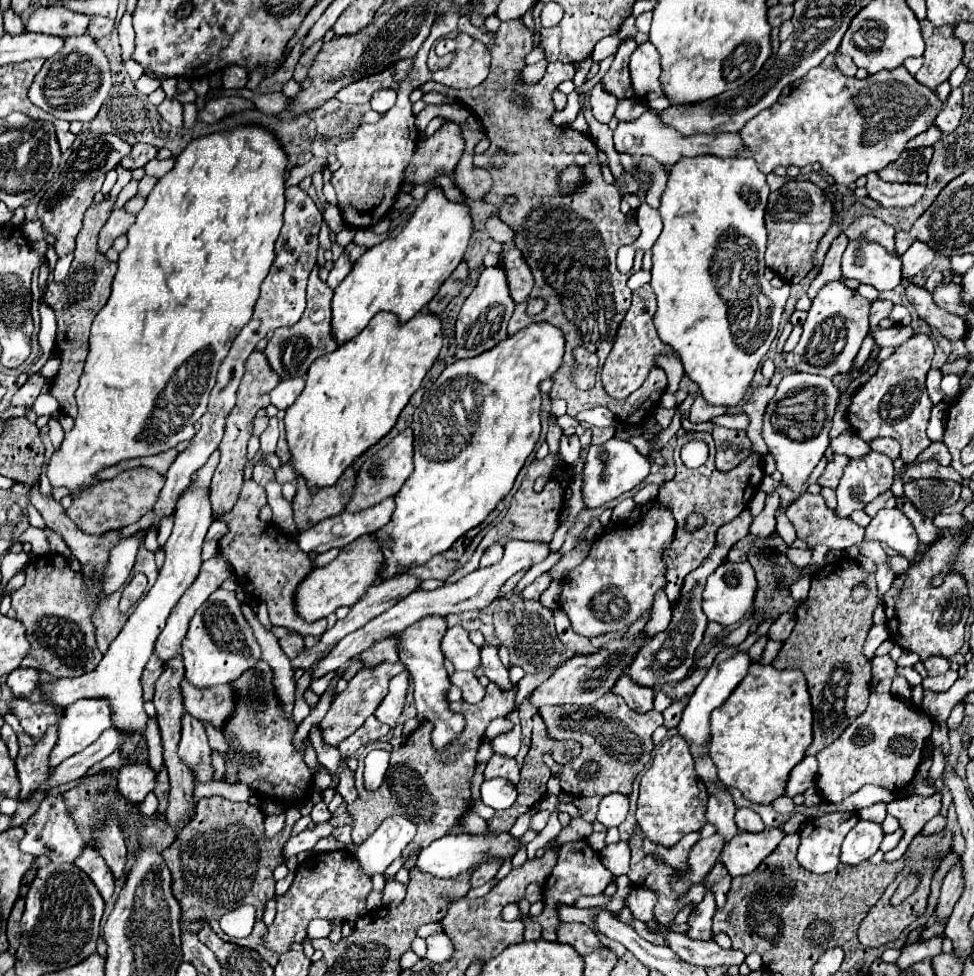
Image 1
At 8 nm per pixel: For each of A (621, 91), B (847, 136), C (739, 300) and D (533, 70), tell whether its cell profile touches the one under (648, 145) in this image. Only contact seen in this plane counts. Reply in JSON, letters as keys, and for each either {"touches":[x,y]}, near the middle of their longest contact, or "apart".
{"A":"apart","B":{"touches":[742,142]},"C":{"touches":[700,155]},"D":"apart"}

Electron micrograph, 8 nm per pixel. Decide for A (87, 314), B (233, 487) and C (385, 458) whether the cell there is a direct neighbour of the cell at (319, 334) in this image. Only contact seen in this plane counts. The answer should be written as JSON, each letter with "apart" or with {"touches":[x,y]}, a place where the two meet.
{"A":"apart","B":{"touches":[270,366]},"C":"apart"}

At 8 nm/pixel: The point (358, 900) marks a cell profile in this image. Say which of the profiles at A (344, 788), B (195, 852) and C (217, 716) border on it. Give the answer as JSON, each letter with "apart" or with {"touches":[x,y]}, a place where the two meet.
{"A":"apart","B":{"touches":[265,934]},"C":"apart"}

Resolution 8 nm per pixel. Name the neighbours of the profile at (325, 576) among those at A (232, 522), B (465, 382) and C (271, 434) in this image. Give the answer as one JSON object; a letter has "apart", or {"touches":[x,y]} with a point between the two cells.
{"A":{"touches":[294,602]},"B":{"touches":[373,541]},"C":"apart"}

